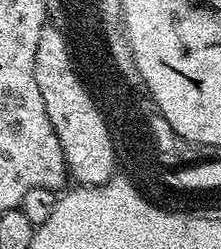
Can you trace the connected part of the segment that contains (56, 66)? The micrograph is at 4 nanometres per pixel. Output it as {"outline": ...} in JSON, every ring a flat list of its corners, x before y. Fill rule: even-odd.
{"outline":[[45,24,34,52,34,80,38,80,38,92,42,92,46,116,50,116,58,144,62,144,71,181,81,186,101,186,113,181,118,155,101,107,85,79,80,79,77,63,72,63,72,58,74,54,65,34,58,27]]}

